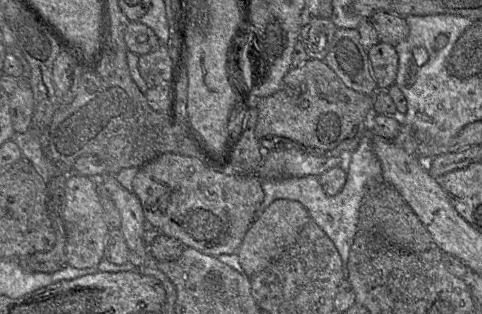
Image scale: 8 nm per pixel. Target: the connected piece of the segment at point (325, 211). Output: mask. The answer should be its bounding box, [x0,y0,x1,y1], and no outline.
[255,128,384,279]

